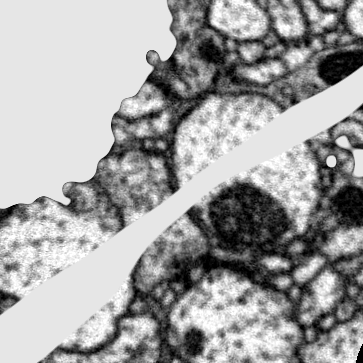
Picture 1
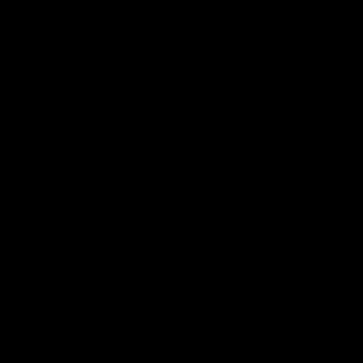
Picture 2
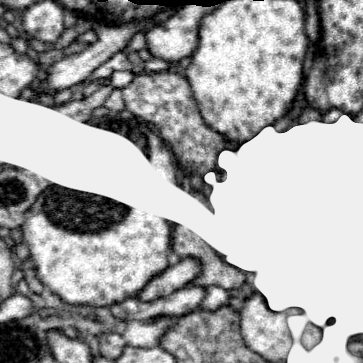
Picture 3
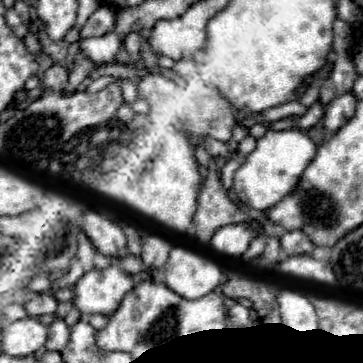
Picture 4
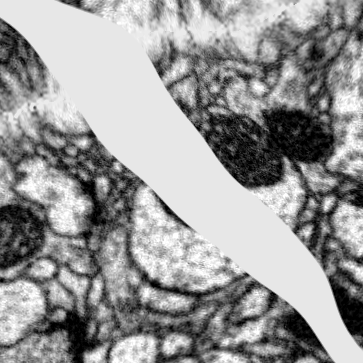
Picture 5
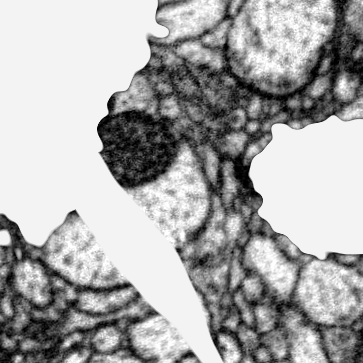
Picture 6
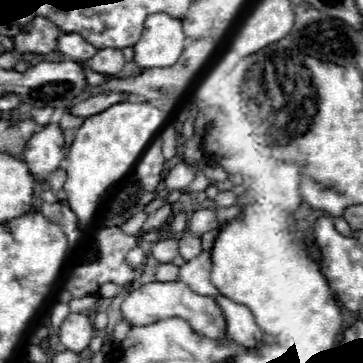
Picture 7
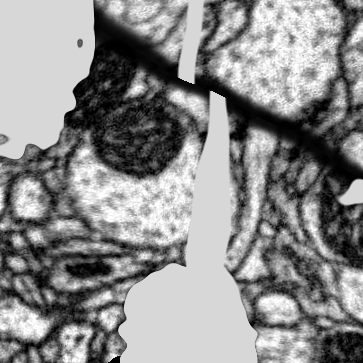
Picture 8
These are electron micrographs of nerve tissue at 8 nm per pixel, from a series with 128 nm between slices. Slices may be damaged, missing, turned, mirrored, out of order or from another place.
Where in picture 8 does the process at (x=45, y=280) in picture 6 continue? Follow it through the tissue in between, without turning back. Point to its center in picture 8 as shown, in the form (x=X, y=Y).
(x=30, y=203)

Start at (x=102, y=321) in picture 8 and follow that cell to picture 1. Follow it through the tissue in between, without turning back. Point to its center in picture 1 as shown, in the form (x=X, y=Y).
(x=320, y=20)

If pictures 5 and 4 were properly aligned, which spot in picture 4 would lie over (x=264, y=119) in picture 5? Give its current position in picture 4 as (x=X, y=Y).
(x=84, y=118)

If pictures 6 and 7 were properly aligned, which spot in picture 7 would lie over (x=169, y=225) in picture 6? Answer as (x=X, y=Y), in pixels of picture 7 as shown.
(x=142, y=130)

